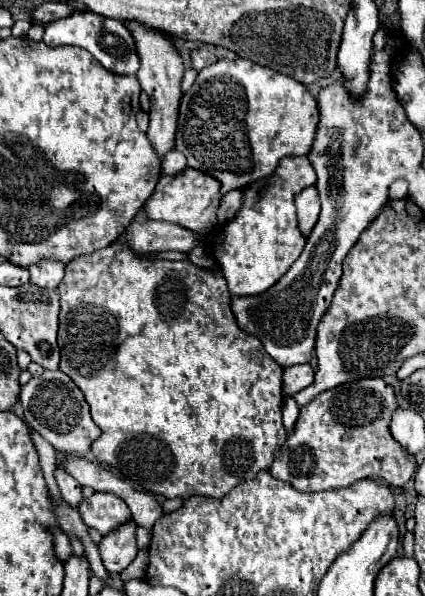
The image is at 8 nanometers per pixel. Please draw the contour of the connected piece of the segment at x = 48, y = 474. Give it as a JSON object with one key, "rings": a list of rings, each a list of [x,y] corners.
{"rings":[[[32,429],[32,432],[30,430],[30,433],[31,439],[38,452],[40,465],[51,496],[62,506],[69,506],[65,500],[61,498],[59,488],[53,475],[57,462],[56,450],[35,430]]]}

